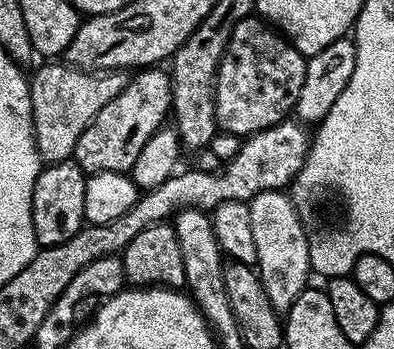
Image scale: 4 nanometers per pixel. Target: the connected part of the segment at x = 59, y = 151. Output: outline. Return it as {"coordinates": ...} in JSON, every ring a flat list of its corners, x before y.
{"coordinates":[[48,61,45,67,31,72,28,96,32,106,32,132,36,148,45,164,63,163,76,153,78,137,94,121,94,117,128,84,129,76,124,71,79,71,64,61]]}

